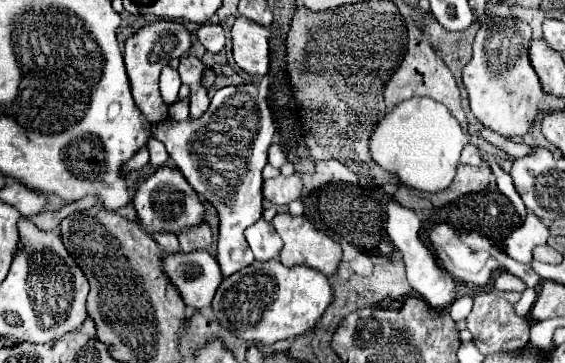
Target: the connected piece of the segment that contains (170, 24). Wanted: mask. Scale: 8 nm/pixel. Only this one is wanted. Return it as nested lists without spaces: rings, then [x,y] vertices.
[[[154,21],[148,23],[144,27],[140,27],[124,45],[124,63],[126,63],[126,73],[130,79],[130,89],[132,89],[132,97],[138,105],[138,109],[144,113],[144,117],[150,123],[158,123],[166,117],[168,107],[160,97],[158,91],[158,77],[160,77],[160,69],[168,65],[170,59],[174,57],[182,57],[184,53],[188,53],[192,45],[192,35],[190,31],[178,23],[178,21]]]

